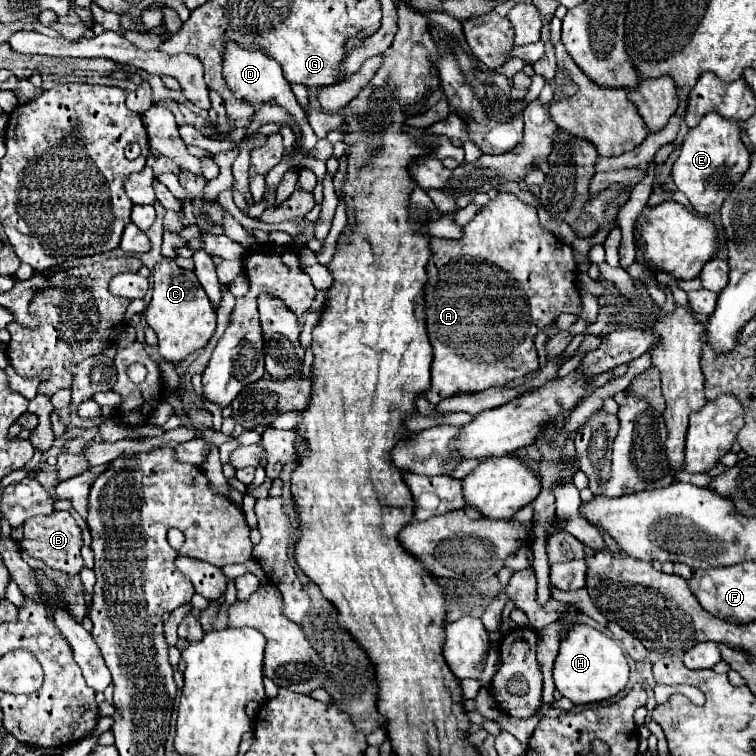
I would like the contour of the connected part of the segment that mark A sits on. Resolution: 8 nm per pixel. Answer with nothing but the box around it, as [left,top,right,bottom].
[424,192,582,404]

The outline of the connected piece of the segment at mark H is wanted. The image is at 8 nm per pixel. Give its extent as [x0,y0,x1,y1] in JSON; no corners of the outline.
[554,624,628,704]

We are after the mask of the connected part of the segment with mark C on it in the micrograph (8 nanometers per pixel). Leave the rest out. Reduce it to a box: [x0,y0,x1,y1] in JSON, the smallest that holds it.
[144,258,216,364]

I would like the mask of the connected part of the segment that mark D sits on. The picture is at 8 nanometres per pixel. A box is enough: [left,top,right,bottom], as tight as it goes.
[224,42,326,218]

